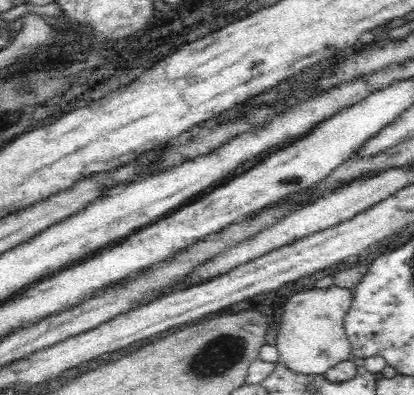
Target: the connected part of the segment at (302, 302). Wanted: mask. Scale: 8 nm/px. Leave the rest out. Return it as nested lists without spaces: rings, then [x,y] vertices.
[[[342,286],[313,288],[293,294],[285,302],[281,328],[277,334],[278,363],[294,374],[319,376],[333,366],[350,360],[352,344],[344,329],[344,320],[352,305],[353,289]]]

